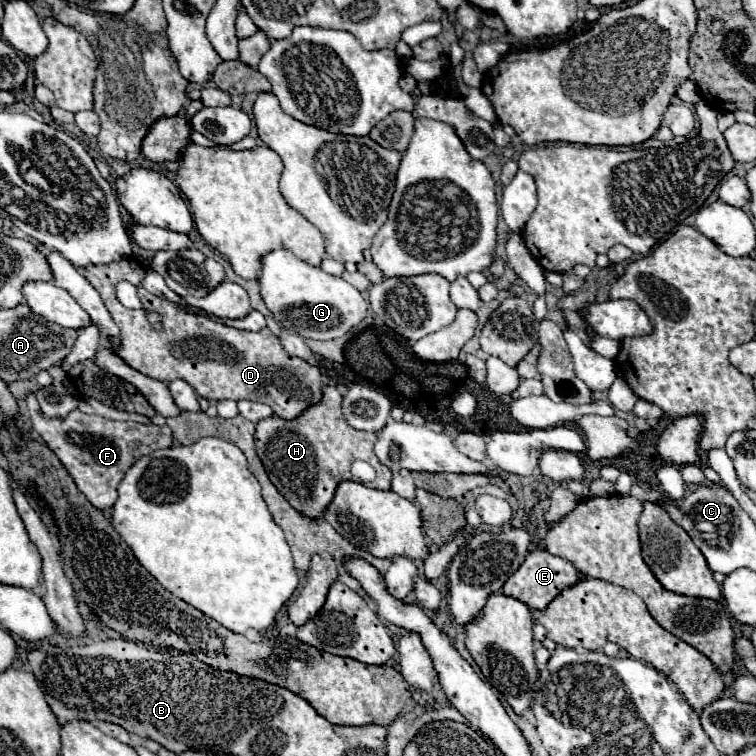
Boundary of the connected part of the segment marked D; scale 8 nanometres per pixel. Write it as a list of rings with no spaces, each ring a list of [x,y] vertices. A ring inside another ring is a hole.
[[[120,259],[114,263],[82,269],[82,275],[90,281],[94,289],[98,289],[106,309],[120,327],[122,345],[114,351],[130,367],[162,383],[170,383],[176,377],[184,379],[194,387],[194,391],[200,397],[208,401],[248,399],[266,403],[274,409],[274,415],[282,419],[296,419],[306,407],[322,399],[322,381],[318,367],[312,367],[304,359],[288,355],[280,345],[280,339],[274,337],[270,329],[264,327],[262,331],[256,333],[232,329],[212,319],[206,311],[198,307],[192,305],[182,307],[174,301],[150,295],[142,287],[144,273],[146,269],[136,259]],[[122,279],[138,285],[138,297],[142,301],[140,311],[126,309],[116,299],[114,287]],[[148,311],[156,311],[160,315],[162,319],[160,329],[152,329],[150,321],[146,319]]]

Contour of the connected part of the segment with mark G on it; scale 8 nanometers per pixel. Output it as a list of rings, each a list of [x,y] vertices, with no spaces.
[[[276,249],[262,257],[258,285],[262,301],[272,317],[280,321],[284,329],[294,331],[304,339],[328,341],[342,337],[368,315],[368,303],[358,289],[354,289],[342,277],[328,275],[320,267],[300,261],[286,249]]]

